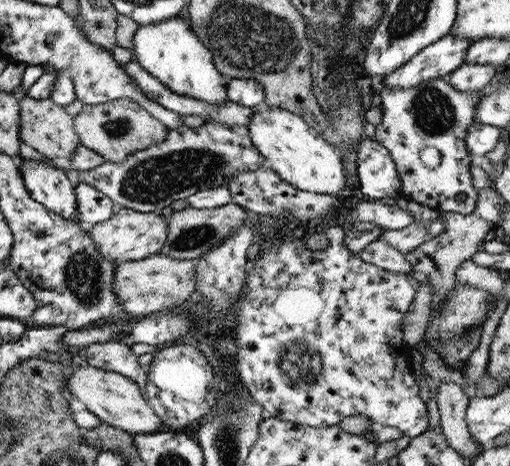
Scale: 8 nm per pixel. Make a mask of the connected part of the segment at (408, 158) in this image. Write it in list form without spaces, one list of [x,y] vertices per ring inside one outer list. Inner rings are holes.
[[[448,75],[422,81],[412,88],[390,88],[379,90],[382,113],[381,123],[375,126],[373,139],[388,151],[395,164],[400,183],[400,195],[433,209],[438,213],[474,214],[477,190],[472,186],[471,154],[464,144],[467,127],[473,122],[474,109],[486,93],[493,89],[493,83],[472,91],[458,91],[450,86]],[[422,151],[440,157],[436,167],[426,167]],[[458,194],[464,194],[462,202],[455,201]]]

